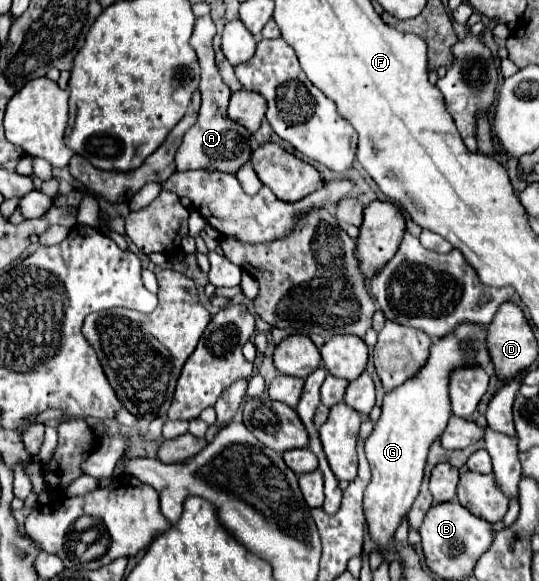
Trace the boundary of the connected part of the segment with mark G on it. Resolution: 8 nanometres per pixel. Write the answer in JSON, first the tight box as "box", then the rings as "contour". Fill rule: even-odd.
{"box":[363,323,491,553],"contour":[[[471,323],[459,327],[453,335],[447,335],[445,339],[433,343],[431,357],[425,363],[425,367],[415,377],[405,381],[401,387],[389,391],[383,399],[381,417],[365,443],[365,455],[371,463],[373,477],[369,481],[363,501],[369,537],[381,553],[387,553],[397,527],[411,511],[423,481],[427,451],[431,443],[447,427],[447,419],[451,415],[447,389],[449,371],[465,363],[485,365],[485,369],[491,369],[489,351],[485,345],[485,329],[473,327]]]}

